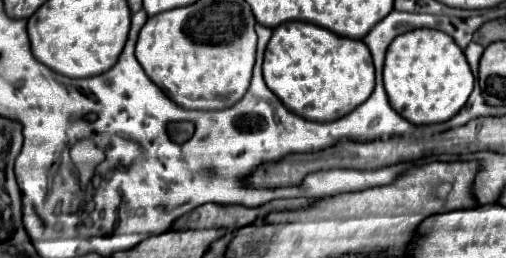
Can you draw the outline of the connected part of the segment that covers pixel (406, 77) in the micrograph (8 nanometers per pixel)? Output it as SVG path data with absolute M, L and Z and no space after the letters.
M416 28L396 36L384 64L384 88L394 110L412 124L436 124L450 120L468 100L474 76L464 52L450 36L434 28Z

